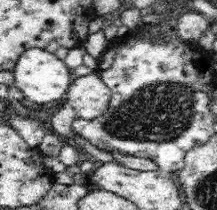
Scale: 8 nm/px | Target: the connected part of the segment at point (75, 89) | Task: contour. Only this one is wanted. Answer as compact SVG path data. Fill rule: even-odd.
M92 72L83 77L73 77L64 99L70 102L78 118L93 120L106 111L111 95L111 88L96 72Z

